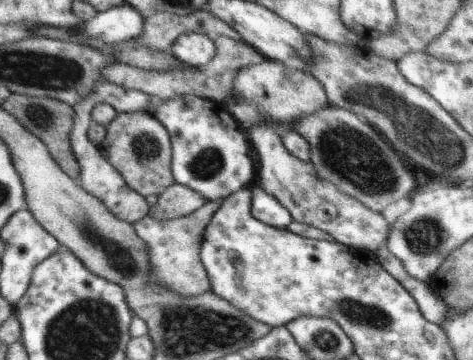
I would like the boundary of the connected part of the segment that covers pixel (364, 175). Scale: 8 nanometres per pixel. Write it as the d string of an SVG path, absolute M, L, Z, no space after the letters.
M335 105L323 107L295 123L276 121L275 125L289 125L290 131L303 135L312 148L310 161L317 168L318 175L377 213L385 206L409 197L409 192L417 186L415 176L405 166L403 158L367 122L346 109L335 108Z

